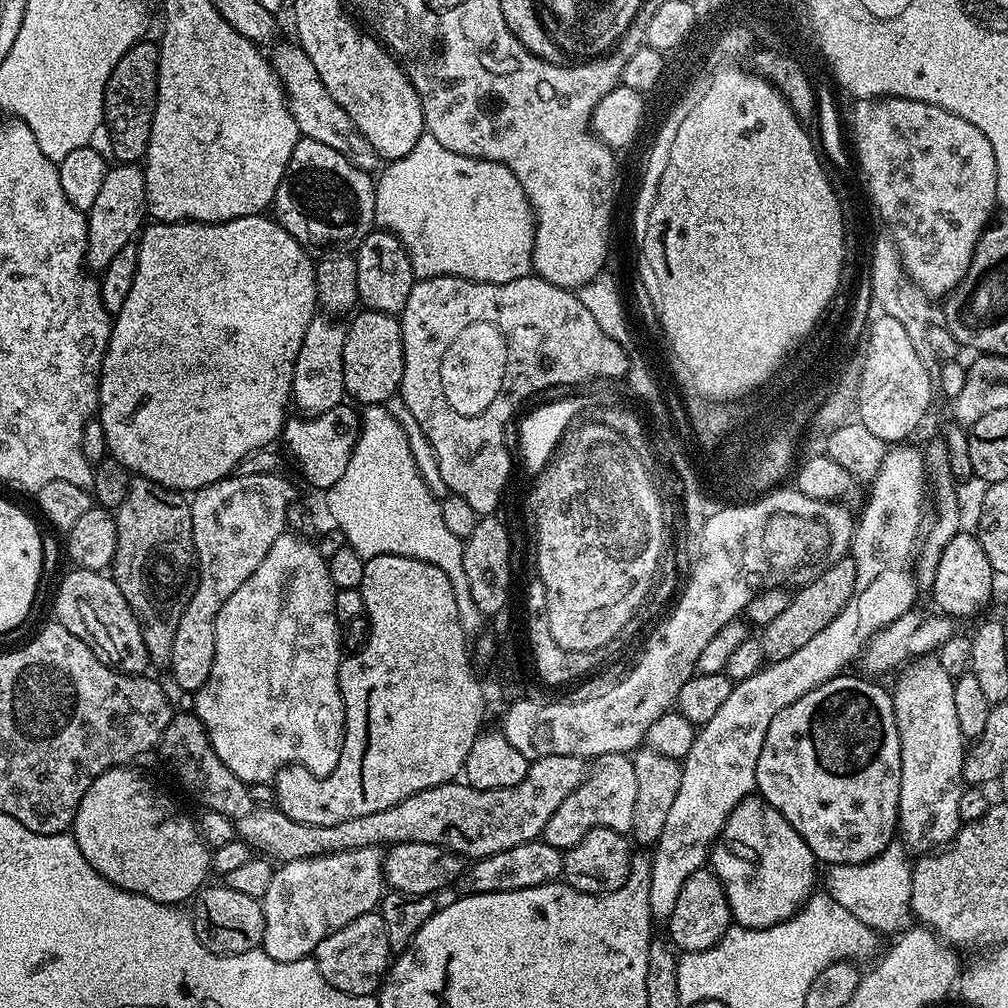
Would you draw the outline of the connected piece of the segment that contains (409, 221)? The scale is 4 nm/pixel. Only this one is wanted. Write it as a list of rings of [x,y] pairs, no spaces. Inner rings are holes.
[[[425,134],[418,138],[418,142],[414,142],[414,150],[410,150],[410,154],[391,161],[387,167],[379,173],[379,176],[381,175],[380,180],[378,176],[375,181],[376,224],[381,229],[394,233],[404,243],[412,263],[413,277],[460,276],[463,280],[477,280],[483,284],[501,284],[502,282],[514,282],[533,271],[532,247],[536,233],[536,218],[532,214],[532,208],[528,205],[528,199],[518,182],[518,178],[505,164],[499,164],[493,160],[479,160],[473,156],[463,156],[454,150],[448,150],[446,146],[442,146],[442,142],[438,142],[438,138]]]

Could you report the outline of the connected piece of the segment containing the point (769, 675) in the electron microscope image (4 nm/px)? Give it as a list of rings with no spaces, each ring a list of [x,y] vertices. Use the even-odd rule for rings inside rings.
[[[894,446],[891,447],[881,464],[881,468],[872,476],[870,485],[872,485],[872,493],[868,496],[868,505],[864,508],[864,513],[858,516],[854,524],[854,531],[852,533],[852,546],[850,549],[850,558],[854,562],[854,566],[858,570],[858,578],[854,582],[854,594],[850,598],[850,602],[846,602],[846,606],[842,610],[842,614],[838,614],[838,618],[834,618],[834,622],[830,622],[830,626],[826,626],[826,630],[822,630],[818,634],[814,634],[814,638],[810,638],[810,642],[806,642],[806,646],[801,646],[794,654],[790,654],[790,658],[782,658],[781,660],[774,660],[765,663],[764,667],[760,669],[758,674],[754,674],[745,680],[735,681],[730,690],[730,698],[726,698],[726,703],[718,709],[718,714],[714,714],[714,718],[710,718],[710,722],[706,722],[696,733],[696,741],[694,746],[690,746],[690,754],[686,754],[682,761],[681,770],[681,786],[678,787],[678,794],[675,795],[675,801],[671,805],[670,814],[667,815],[666,826],[662,829],[662,834],[657,838],[654,845],[654,851],[651,853],[652,858],[652,874],[650,876],[650,910],[653,917],[657,921],[667,922],[670,914],[674,914],[674,905],[678,902],[678,893],[682,891],[682,886],[686,882],[686,878],[690,878],[690,874],[694,874],[694,870],[705,867],[710,860],[710,849],[716,843],[716,839],[720,837],[720,832],[726,826],[728,815],[734,811],[741,802],[757,791],[756,786],[756,771],[758,770],[758,754],[762,754],[762,742],[766,738],[766,730],[770,730],[770,722],[774,722],[774,718],[778,718],[778,714],[782,710],[786,710],[794,702],[798,702],[798,698],[802,698],[802,694],[810,694],[810,690],[814,690],[818,686],[822,686],[828,680],[832,680],[835,676],[841,675],[845,671],[844,668],[848,663],[855,661],[860,653],[864,651],[864,647],[870,642],[870,638],[874,634],[878,634],[878,630],[882,630],[886,626],[890,626],[890,622],[894,622],[894,618],[902,618],[902,614],[913,611],[916,600],[916,591],[918,585],[916,582],[916,574],[914,565],[918,555],[918,549],[922,543],[922,533],[926,528],[926,520],[924,524],[924,484],[926,488],[926,456],[923,451],[920,452],[916,448],[904,448],[908,446]]]

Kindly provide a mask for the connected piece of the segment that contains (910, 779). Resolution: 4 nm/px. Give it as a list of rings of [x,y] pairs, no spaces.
[[[934,658],[917,659],[908,667],[903,669],[905,672],[901,674],[896,689],[893,687],[890,692],[900,739],[898,832],[901,837],[904,835],[903,843],[913,853],[924,854],[929,850],[951,844],[962,827],[958,802],[962,802],[962,794],[966,787],[964,783],[966,741],[958,726],[958,709],[954,707],[954,678],[946,674],[946,670],[942,670],[942,666]]]

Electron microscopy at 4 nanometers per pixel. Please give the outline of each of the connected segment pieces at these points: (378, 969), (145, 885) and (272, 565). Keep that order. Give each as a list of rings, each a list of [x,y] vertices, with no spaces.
[[[376,910],[346,922],[342,930],[334,930],[334,934],[322,938],[314,953],[318,974],[322,974],[322,978],[330,982],[330,986],[351,996],[370,996],[379,993],[393,956],[390,938],[386,938],[386,922]]]
[[[128,766],[112,768],[92,783],[78,806],[71,835],[76,837],[78,850],[86,862],[90,862],[90,866],[94,866],[94,870],[114,886],[159,904],[183,905],[183,900],[191,901],[205,887],[206,878],[210,876],[210,848],[201,836],[197,821],[183,816],[170,797],[156,792],[146,777],[132,770]]]
[[[285,530],[278,538],[274,538],[274,546],[262,562],[258,562],[258,570],[226,598],[222,610],[218,610],[214,622],[214,662],[210,666],[210,678],[195,693],[196,708],[194,714],[204,723],[214,752],[239,780],[247,785],[272,784],[277,772],[287,768],[289,764],[301,764],[310,774],[315,776],[329,776],[338,766],[342,746],[346,739],[346,698],[340,693],[340,662],[342,659],[342,645],[340,642],[340,627],[334,614],[334,602],[337,594],[336,583],[330,578],[328,562],[319,556],[317,545],[311,539],[296,535],[291,530]]]

